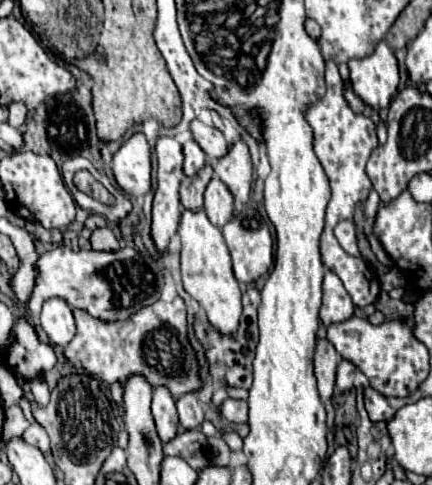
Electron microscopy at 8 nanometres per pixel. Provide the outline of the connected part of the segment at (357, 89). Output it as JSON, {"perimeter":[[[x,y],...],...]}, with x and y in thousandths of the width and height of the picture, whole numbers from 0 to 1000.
{"perimeter":[[[891,85],[873,93],[859,118],[808,126],[808,146],[817,192],[845,216],[868,229],[900,221],[924,175],[924,142],[914,113]]]}

